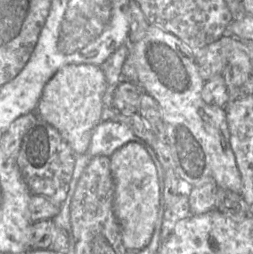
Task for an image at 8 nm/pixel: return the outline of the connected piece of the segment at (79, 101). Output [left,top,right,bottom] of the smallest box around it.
[37,65,106,155]

